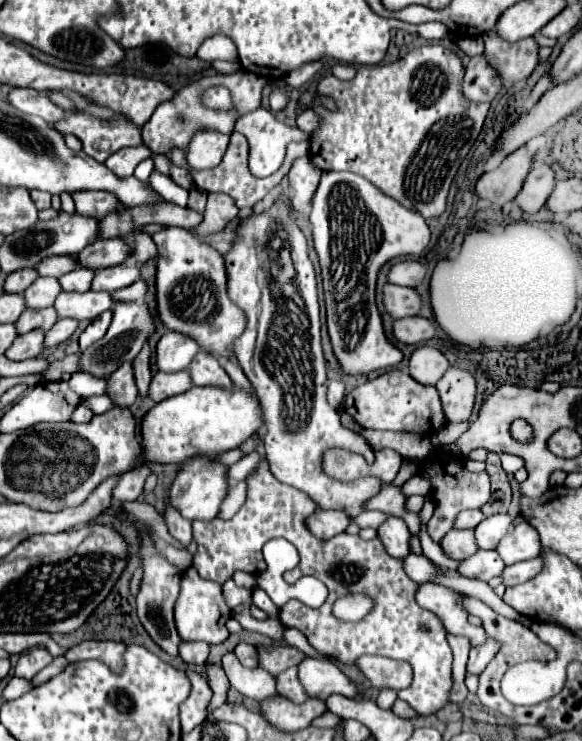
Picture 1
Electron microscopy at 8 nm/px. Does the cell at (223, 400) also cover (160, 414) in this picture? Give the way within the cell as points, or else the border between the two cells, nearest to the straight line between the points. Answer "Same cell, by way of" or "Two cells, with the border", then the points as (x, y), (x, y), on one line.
Same cell, by way of (224, 403), (212, 413)

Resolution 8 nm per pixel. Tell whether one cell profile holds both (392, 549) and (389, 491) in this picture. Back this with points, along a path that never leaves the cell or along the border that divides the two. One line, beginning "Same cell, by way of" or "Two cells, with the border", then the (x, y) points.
Two cells, with the border (389, 517), (394, 515), (403, 519), (412, 534)

